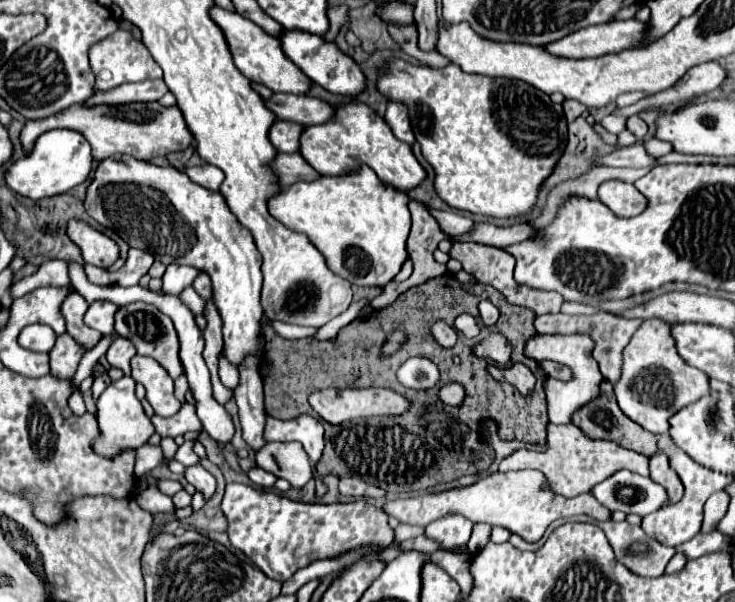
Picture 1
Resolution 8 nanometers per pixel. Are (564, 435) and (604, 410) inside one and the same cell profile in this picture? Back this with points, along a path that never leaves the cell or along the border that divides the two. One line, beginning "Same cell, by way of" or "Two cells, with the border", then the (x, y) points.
Two cells, with the border (572, 423), (593, 439), (615, 440), (624, 445), (624, 448), (645, 454), (649, 459)

